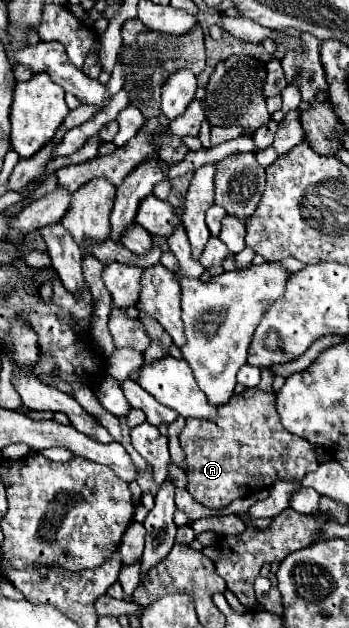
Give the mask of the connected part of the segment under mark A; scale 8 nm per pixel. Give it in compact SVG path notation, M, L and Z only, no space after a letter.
M245 389L241 395L233 395L229 403L219 407L217 421L207 419L187 419L179 443L185 453L187 463L187 491L203 503L207 509L221 511L229 507L235 499L253 495L259 489L271 487L277 479L303 479L307 471L315 471L319 461L315 457L315 449L307 439L295 437L293 433L281 427L281 417L275 409L275 393L265 393L261 389Z

